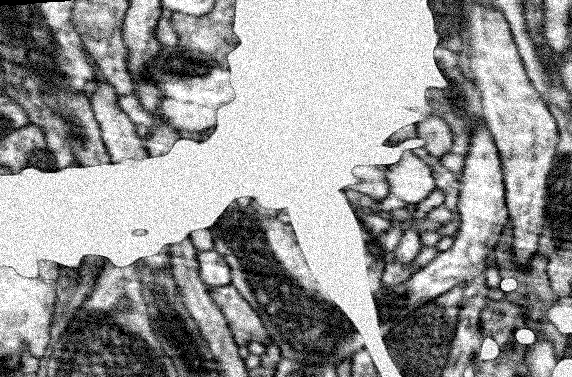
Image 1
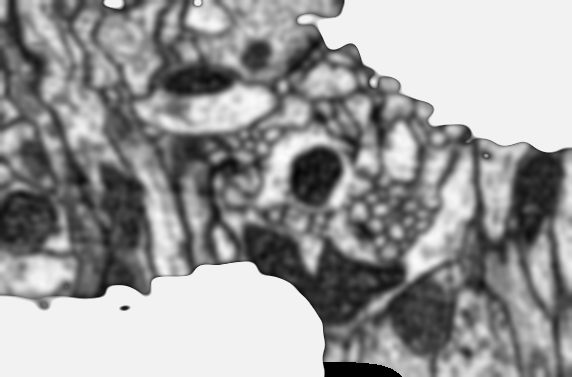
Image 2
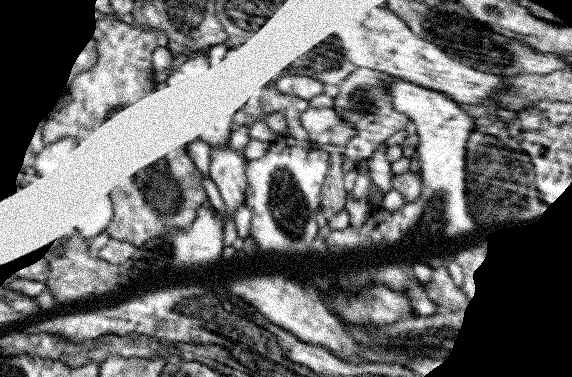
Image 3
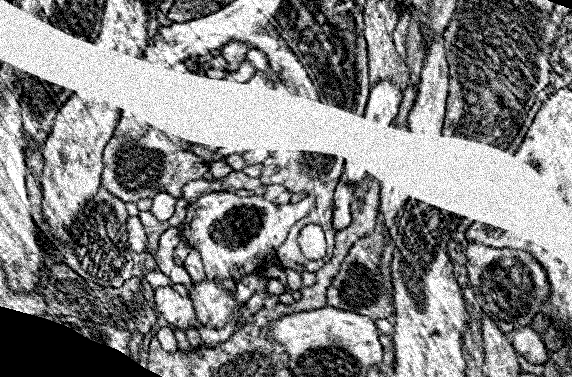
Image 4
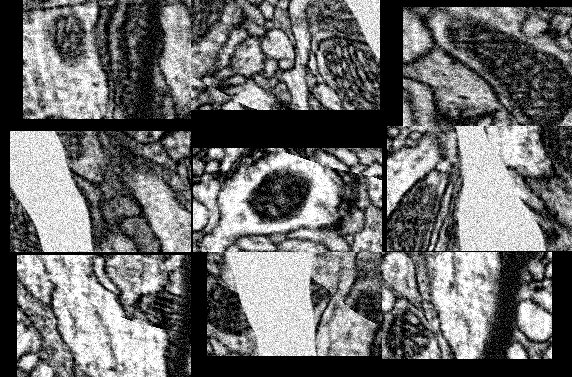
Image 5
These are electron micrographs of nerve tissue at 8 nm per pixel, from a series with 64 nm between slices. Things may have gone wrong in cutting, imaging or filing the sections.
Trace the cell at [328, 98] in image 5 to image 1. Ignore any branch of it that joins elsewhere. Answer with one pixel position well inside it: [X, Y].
[435, 136]

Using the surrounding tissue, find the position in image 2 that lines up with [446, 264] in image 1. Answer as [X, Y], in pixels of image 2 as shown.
[429, 241]

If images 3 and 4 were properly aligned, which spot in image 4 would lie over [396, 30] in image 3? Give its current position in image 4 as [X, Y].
[54, 153]

